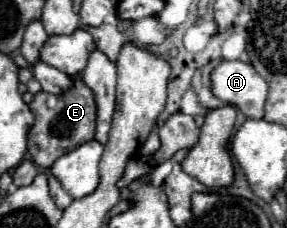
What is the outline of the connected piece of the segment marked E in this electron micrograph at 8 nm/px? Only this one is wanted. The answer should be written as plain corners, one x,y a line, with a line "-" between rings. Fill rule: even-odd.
70,76
74,86
64,90
62,94
48,94
48,92
38,92
30,104
30,110
36,118
30,134
28,134
28,152
32,154
32,162
36,162
42,168
50,168
62,154
68,150
74,150
76,146
88,142
94,138
96,132
96,100
92,90
84,84
82,76
-
36,134
46,134
48,136
48,146
40,148
34,142

